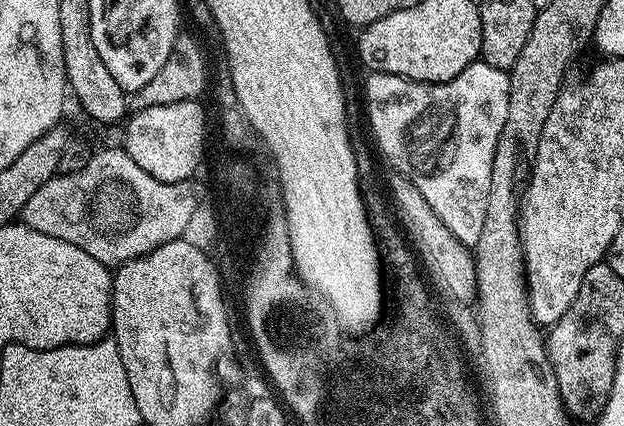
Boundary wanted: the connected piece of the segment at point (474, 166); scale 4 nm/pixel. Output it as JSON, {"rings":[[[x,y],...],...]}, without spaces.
{"rings":[[[476,62],[461,70],[457,78],[446,80],[443,84],[423,84],[420,80],[406,80],[384,72],[371,72],[368,77],[367,120],[384,158],[395,167],[398,175],[406,176],[413,186],[417,186],[421,198],[425,198],[425,202],[433,208],[433,214],[437,214],[453,238],[474,246],[485,220],[494,151],[508,113],[508,73],[504,69]]]}

